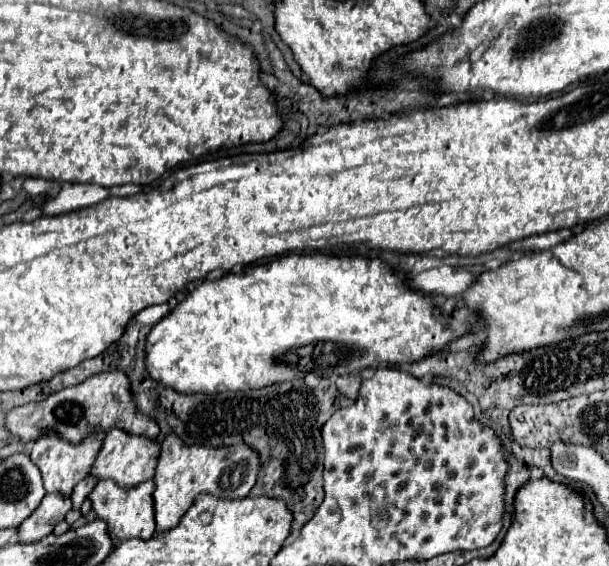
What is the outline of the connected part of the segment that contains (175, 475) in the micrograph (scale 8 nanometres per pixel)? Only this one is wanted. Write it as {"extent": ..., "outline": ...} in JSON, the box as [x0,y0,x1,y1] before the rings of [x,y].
{"extent":[154,435,258,533],"outline":[[[176,435],[162,439],[158,465],[154,473],[154,513],[156,513],[156,533],[166,533],[178,525],[182,515],[194,503],[196,495],[210,493],[220,499],[242,499],[248,495],[256,483],[258,473],[258,453],[246,445],[234,447],[202,447],[184,445]]]}

